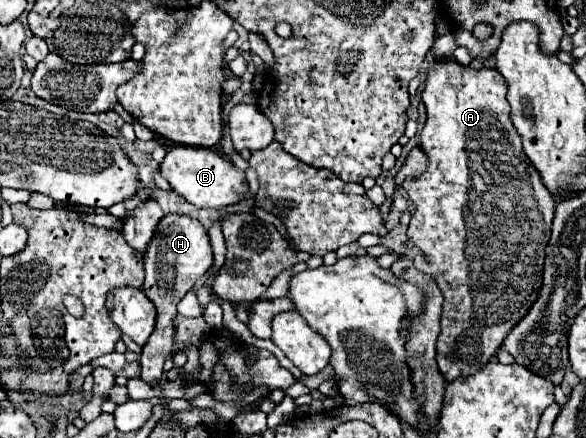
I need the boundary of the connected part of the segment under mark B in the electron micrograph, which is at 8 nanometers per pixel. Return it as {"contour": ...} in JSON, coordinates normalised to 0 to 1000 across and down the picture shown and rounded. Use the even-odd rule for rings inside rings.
{"contour":[[[295,331],[278,372],[271,377],[271,395],[288,413],[299,441],[305,441],[316,459],[323,459],[333,473],[381,473],[398,468],[415,454],[415,445],[425,436],[425,422],[418,413],[418,395],[408,390],[398,372],[381,363],[370,345],[350,340],[350,336],[319,336],[319,331]]]}

